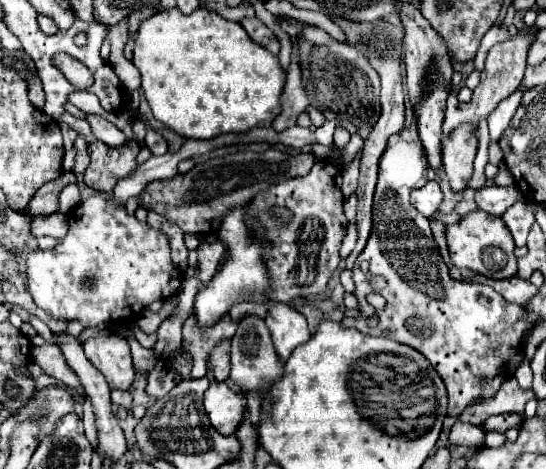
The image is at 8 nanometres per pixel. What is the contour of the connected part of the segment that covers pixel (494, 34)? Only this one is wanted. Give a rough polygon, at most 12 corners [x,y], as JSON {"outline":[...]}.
{"outline":[[504,25],[484,35],[474,59],[476,71],[484,69],[484,59],[490,47],[510,37]]}

